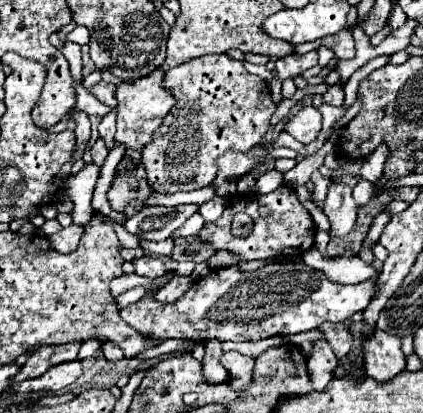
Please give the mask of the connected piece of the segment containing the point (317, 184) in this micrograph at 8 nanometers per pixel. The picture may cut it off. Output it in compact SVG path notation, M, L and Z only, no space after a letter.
M318 171L312 175L312 181L314 181L314 199L312 203L322 209L324 207L324 199L326 199L326 193L328 193L328 187L330 187L330 179L322 177Z

